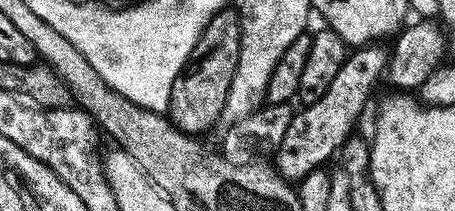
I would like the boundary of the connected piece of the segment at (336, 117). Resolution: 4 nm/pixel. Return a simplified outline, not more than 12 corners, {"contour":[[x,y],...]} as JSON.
{"contour":[[380,45],[355,48],[326,93],[305,104],[274,152],[299,182],[353,132],[389,66]]}

